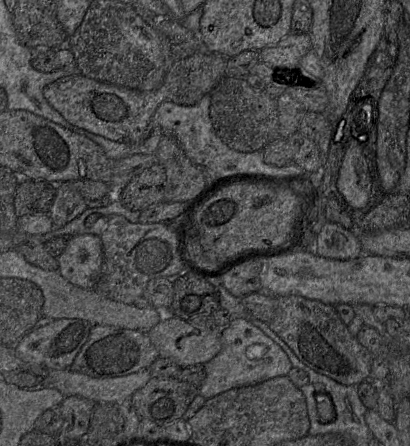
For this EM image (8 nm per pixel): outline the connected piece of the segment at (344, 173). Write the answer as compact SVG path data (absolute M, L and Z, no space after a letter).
M355 137L350 138L345 144L337 188L351 208L361 209L369 202L371 176L364 155L363 143Z

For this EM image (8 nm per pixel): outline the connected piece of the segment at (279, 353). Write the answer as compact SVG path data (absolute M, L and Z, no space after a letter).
M234 318L227 327L219 330L222 345L221 351L204 364L206 378L199 388L199 394L206 398L206 400L233 388L251 386L278 376L287 376L292 369L292 364L282 348L248 319Z

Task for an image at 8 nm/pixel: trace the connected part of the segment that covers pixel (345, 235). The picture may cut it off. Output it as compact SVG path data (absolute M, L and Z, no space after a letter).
M329 221L315 236L312 252L334 260L352 260L363 254L360 242L352 231Z

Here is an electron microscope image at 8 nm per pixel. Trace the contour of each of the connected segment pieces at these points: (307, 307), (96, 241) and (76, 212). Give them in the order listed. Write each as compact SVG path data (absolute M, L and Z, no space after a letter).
M298 295L280 296L277 297L277 308L274 317L268 325L293 350L301 362L317 373L346 386L358 385L370 379L374 357L351 335L347 325L342 322L334 306Z
M91 234L69 237L64 251L56 259L57 271L63 278L77 287L92 290L102 272L101 239Z
M73 183L57 185L56 195L48 215L54 227L61 227L79 216L87 209L87 201Z

